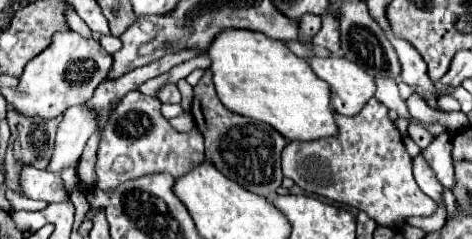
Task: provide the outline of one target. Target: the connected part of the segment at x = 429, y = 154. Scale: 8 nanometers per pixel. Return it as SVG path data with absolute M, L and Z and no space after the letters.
M443 131L439 137L433 139L433 143L423 149L421 153L427 163L433 167L437 179L453 191L455 185L455 173L453 173L453 159L451 159L451 135L449 131Z

